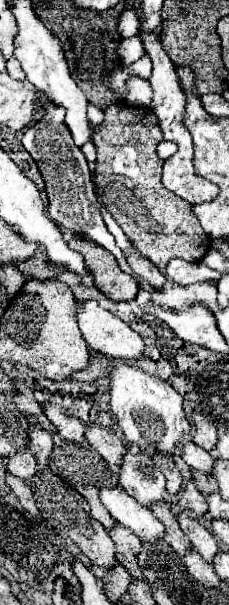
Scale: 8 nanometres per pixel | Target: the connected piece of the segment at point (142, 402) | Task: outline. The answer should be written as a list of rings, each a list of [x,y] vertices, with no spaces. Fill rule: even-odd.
[[[119,363],[111,371],[111,411],[129,443],[139,445],[143,453],[173,455],[177,443],[191,431],[183,411],[183,397],[163,379],[147,375],[139,367]]]

